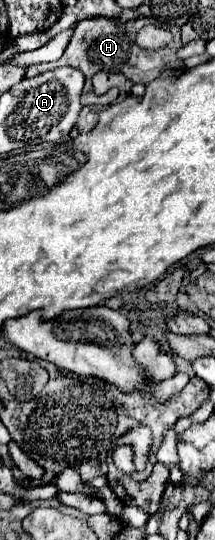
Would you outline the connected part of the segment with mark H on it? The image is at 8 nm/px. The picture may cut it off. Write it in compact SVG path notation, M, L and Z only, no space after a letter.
M91 18L91 20L81 20L75 28L75 34L65 50L65 54L57 60L57 62L49 62L49 64L35 64L27 68L25 78L33 78L41 72L47 70L55 70L59 66L71 66L71 68L79 68L85 74L85 94L83 94L83 106L91 106L91 104L109 104L117 98L117 90L109 90L105 96L97 96L91 90L91 76L99 70L119 70L127 80L131 82L141 82L141 84L149 84L155 78L163 78L163 76L181 76L185 72L185 64L183 60L177 56L177 50L183 46L179 40L163 46L159 50L145 50L139 48L135 44L135 36L137 32L147 24L147 18L137 18L137 20L127 20L127 22L119 22L113 18Z

